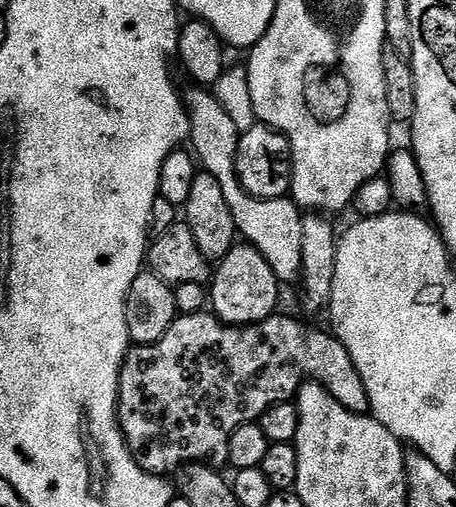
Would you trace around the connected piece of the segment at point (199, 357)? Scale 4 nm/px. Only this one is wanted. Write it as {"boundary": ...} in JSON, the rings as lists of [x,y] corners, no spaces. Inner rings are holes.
{"boundary":[[[212,312],[184,314],[174,319],[168,332],[164,332],[164,336],[156,340],[156,344],[134,346],[127,353],[118,381],[118,425],[122,437],[126,440],[130,455],[136,460],[139,468],[150,474],[166,476],[177,471],[179,466],[185,466],[187,462],[205,462],[211,467],[222,468],[222,465],[225,467],[228,462],[228,444],[232,432],[236,432],[236,428],[240,428],[246,422],[258,422],[262,414],[268,412],[268,408],[281,402],[291,401],[297,395],[298,388],[305,378],[311,382],[319,382],[341,406],[348,408],[348,412],[370,414],[368,392],[364,392],[364,380],[360,380],[360,372],[356,372],[356,364],[352,364],[352,356],[348,356],[348,348],[344,348],[344,344],[340,344],[340,340],[335,338],[333,333],[326,331],[325,334],[322,330],[309,330],[304,323],[297,322],[294,318],[281,318],[281,316],[275,316],[251,326],[226,326],[218,321],[217,316]]]}

